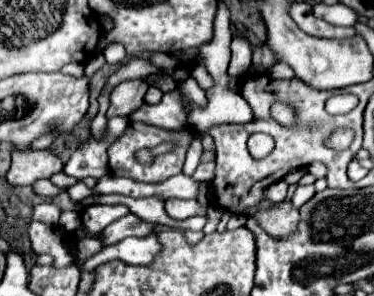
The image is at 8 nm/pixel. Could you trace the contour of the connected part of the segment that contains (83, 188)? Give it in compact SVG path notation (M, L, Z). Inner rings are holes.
M79 181L79 183L77 183L77 185L73 185L67 193L69 193L69 197L71 197L73 201L77 201L77 203L79 203L79 201L83 201L85 197L89 197L92 194L92 190L89 189L85 183L81 183L81 181Z

